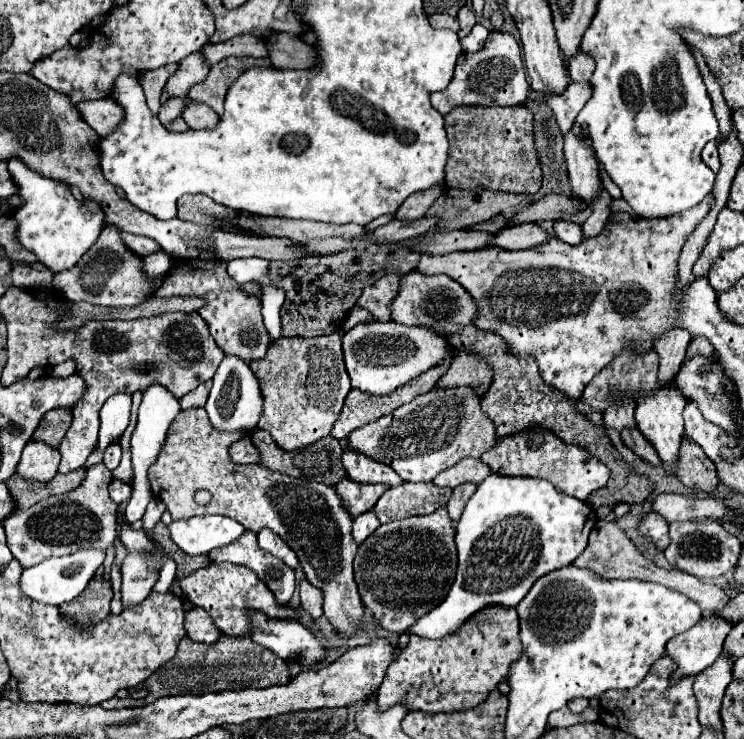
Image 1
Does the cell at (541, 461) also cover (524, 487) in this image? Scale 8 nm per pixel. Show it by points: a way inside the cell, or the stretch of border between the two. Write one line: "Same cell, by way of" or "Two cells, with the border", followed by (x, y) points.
Two cells, with the border (493, 473), (503, 474), (504, 476), (543, 478), (544, 480), (549, 480), (560, 492), (568, 496), (574, 496), (578, 500), (586, 501)

